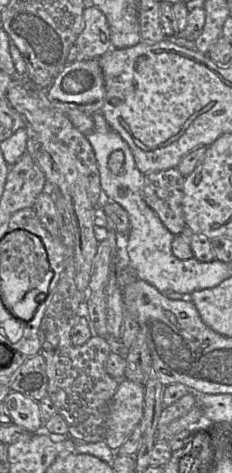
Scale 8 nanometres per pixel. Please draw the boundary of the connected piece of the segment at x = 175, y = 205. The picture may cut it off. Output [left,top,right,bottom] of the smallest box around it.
[144,167,186,236]

